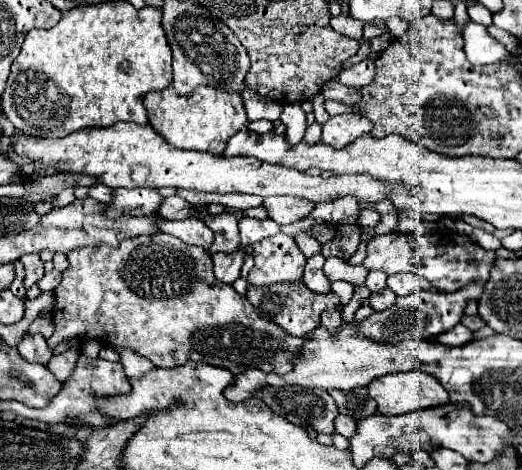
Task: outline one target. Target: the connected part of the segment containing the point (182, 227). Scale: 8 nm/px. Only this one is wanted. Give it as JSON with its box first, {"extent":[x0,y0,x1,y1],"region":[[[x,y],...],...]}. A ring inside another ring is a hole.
{"extent":[159,216,213,250],"region":[[[191,216],[187,220],[165,220],[159,224],[159,232],[163,234],[171,234],[175,238],[181,238],[187,244],[195,244],[195,246],[203,246],[205,250],[211,246],[213,242],[213,232],[205,226],[205,222],[201,222],[199,218]]]}

